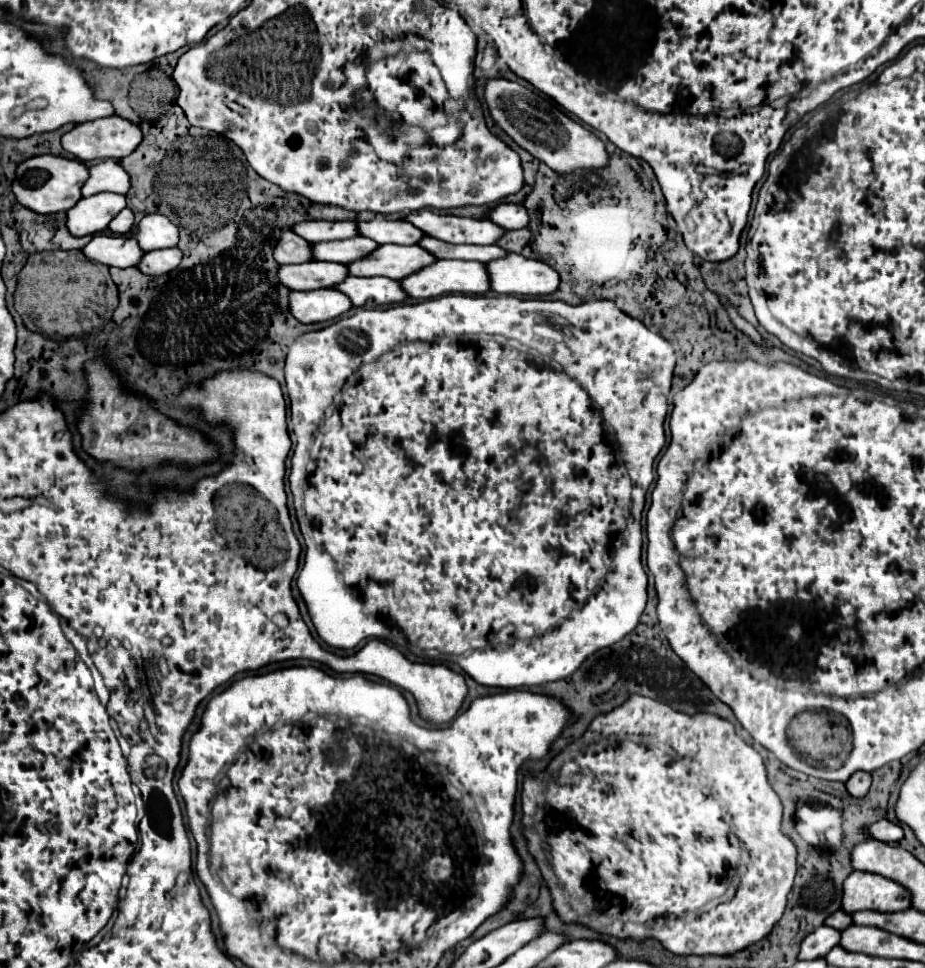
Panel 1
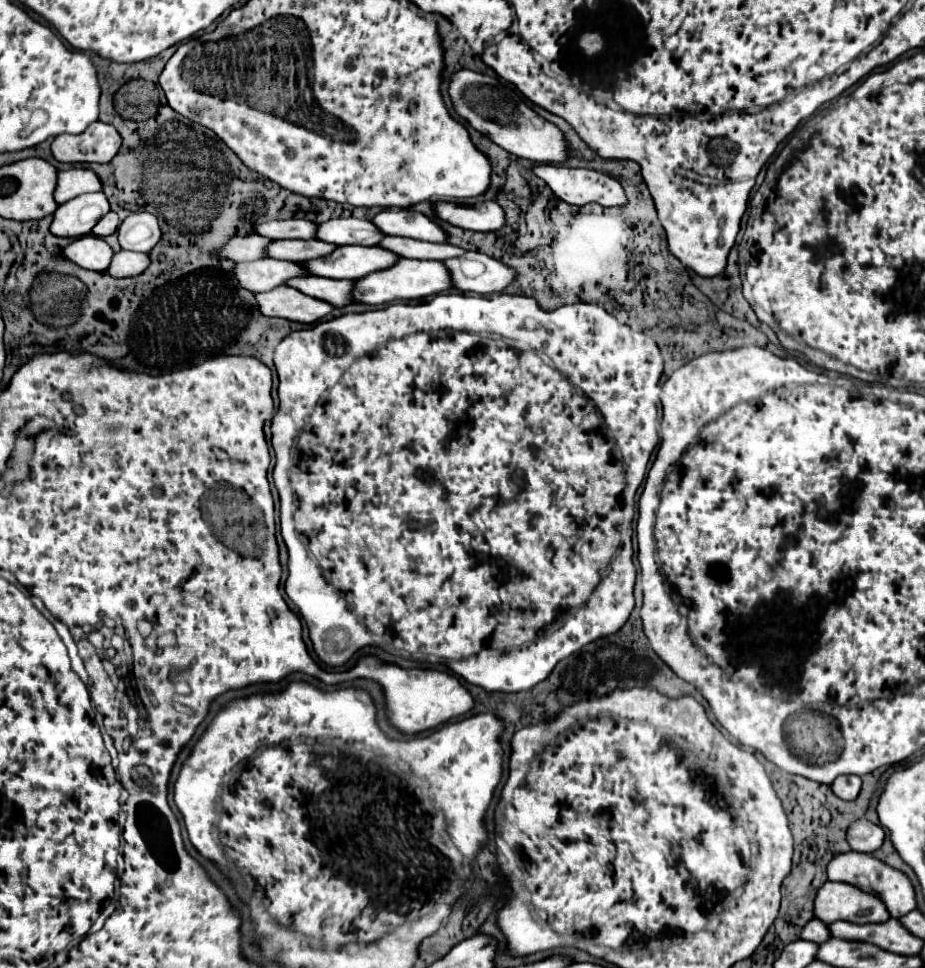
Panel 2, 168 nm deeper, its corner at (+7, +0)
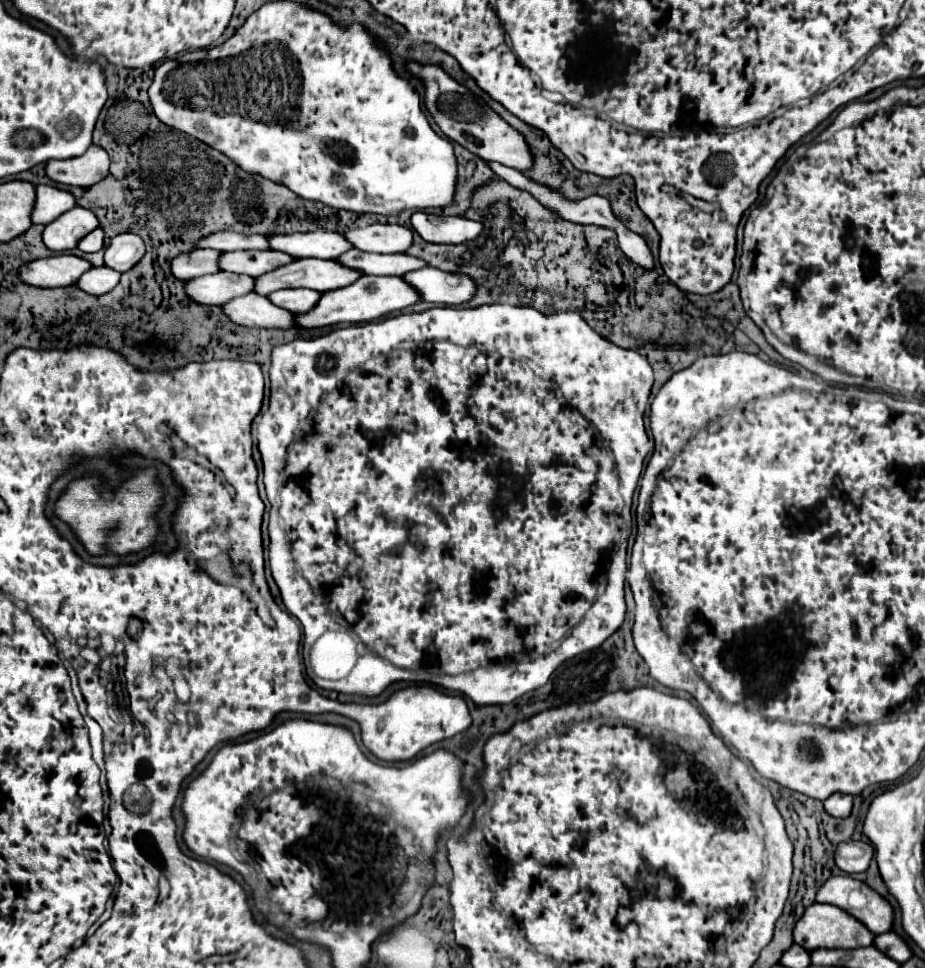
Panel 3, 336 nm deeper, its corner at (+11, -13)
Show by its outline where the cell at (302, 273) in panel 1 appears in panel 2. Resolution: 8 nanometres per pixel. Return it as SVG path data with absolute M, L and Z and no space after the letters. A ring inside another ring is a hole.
M263 259L251 263L237 263L235 277L249 291L261 293L271 291L293 277L307 277L307 269L301 263L279 261L279 259Z

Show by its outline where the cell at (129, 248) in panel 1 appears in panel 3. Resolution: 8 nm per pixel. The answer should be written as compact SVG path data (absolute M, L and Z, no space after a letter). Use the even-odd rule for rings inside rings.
M63 254L63 256L31 260L23 264L17 274L23 284L35 288L59 288L59 286L71 286L71 282L75 284L75 280L89 268L91 264L87 260Z

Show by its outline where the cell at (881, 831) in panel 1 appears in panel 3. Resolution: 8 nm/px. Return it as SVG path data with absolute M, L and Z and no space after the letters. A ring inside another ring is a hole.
M841 842L835 850L835 864L845 874L865 872L873 858L873 848L865 842Z

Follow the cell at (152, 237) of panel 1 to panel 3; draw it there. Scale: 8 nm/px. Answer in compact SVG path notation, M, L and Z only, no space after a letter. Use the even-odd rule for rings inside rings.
M119 234L105 250L105 266L123 274L143 258L143 252L145 244L137 234Z

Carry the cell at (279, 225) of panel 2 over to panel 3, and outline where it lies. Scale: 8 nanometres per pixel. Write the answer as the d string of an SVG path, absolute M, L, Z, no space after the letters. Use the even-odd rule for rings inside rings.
M221 230L209 236L203 236L203 240L195 242L195 248L211 248L219 252L229 250L267 250L267 238L261 234L239 234L231 230Z

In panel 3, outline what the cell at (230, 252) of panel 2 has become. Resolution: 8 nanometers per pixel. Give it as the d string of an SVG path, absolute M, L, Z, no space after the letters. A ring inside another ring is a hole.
M191 250L187 254L177 254L171 260L171 274L179 280L189 280L205 274L219 272L217 260L219 260L217 250Z

